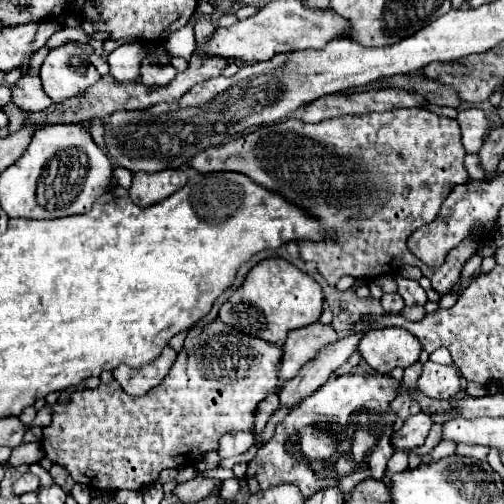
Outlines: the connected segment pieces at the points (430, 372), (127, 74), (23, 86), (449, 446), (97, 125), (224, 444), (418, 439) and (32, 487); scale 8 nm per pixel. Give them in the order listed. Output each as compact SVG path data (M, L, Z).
M433 361L425 363L423 375L419 377L419 389L431 399L451 399L459 393L459 373L455 367L439 365Z
M143 44L121 45L107 55L107 63L111 67L111 75L119 83L137 81L143 57L147 54Z
M25 73L13 87L11 87L11 101L23 109L23 111L45 111L53 103L41 87L41 81L37 75Z
M441 441L433 451L431 451L431 459L443 459L451 453L455 453L455 441Z
M94 118L90 122L90 133L95 143L105 150L105 129L99 118Z
M243 431L243 433L227 433L219 439L219 457L225 459L225 457L233 457L233 455L241 455L245 453L255 441L255 435L249 433L249 431Z
M419 413L419 415L413 415L405 421L405 425L393 433L391 441L393 441L393 447L397 449L407 449L411 451L413 447L421 447L425 443L425 437L431 429L431 417L427 413Z
M33 473L21 475L21 477L17 479L17 483L15 483L15 493L17 493L17 495L23 495L23 493L27 493L27 491L37 491L37 489L39 489L39 477L33 475Z

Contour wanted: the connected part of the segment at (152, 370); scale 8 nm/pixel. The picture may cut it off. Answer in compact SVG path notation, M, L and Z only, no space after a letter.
M167 345L155 361L151 361L143 367L137 367L137 369L133 369L129 365L119 365L113 369L113 377L129 395L145 395L149 389L153 389L155 385L159 385L163 381L165 373L171 369L175 357L177 357L177 353Z

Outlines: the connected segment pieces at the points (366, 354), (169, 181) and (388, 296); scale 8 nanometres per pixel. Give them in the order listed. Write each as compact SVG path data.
M385 327L371 329L359 341L361 357L381 375L391 373L395 367L409 367L419 361L421 345L419 339L407 329Z
M165 169L159 173L135 173L133 185L129 189L131 201L139 201L141 207L155 205L179 191L187 183L187 175L181 169Z
M385 293L383 297L381 297L381 303L383 303L383 309L385 309L385 313L401 313L401 309L405 307L405 303L403 303L403 297L399 295L399 293Z

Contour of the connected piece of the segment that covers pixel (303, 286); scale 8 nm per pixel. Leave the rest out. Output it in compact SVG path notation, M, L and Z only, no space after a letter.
M279 257L259 261L245 275L243 285L237 289L239 291L221 305L219 319L227 325L239 327L245 333L251 333L277 345L283 345L289 331L319 321L319 315L323 311L321 285L313 277Z

